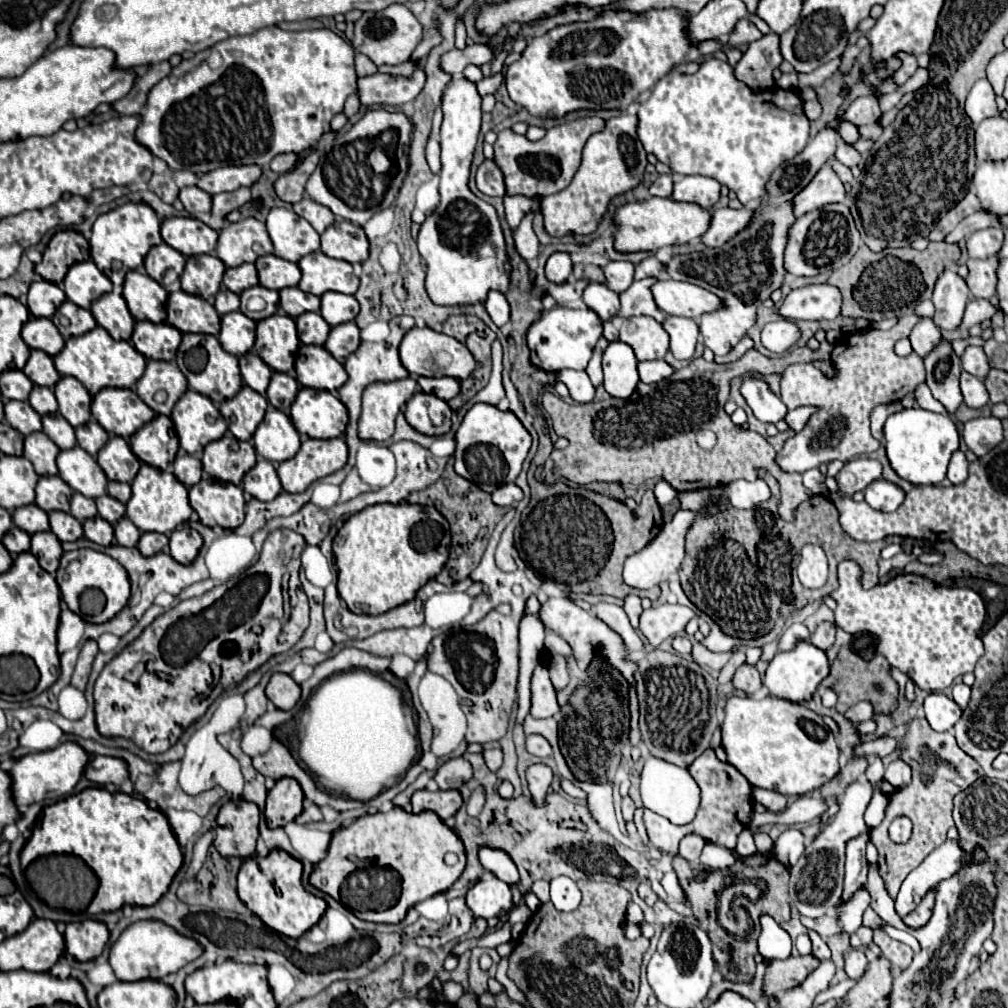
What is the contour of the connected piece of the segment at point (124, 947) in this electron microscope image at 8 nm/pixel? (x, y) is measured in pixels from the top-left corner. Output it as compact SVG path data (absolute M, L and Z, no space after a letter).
M137 921L129 925L121 937L113 943L109 963L119 981L141 981L141 979L161 979L169 973L177 973L183 965L201 955L201 945L195 939L183 937L165 923L159 921Z

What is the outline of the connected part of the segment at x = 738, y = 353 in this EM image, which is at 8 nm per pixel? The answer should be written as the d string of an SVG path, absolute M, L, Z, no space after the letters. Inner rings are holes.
M745 335L745 337L733 347L731 353L727 353L727 355L723 355L723 357L715 357L715 361L717 361L717 363L731 363L731 361L737 361L737 359L743 357L749 349L753 349L753 341Z

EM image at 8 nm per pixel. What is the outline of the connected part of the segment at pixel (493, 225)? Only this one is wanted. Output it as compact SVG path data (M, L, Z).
M451 79L443 91L441 125L441 201L431 217L425 219L417 235L417 247L427 263L425 289L435 305L477 305L489 291L507 293L511 281L511 263L499 215L493 205L479 199L467 187L473 149L481 129L481 95L469 79Z

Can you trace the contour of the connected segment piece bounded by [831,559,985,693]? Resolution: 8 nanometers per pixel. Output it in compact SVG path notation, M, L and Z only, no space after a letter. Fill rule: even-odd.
M845 559L837 567L839 573L839 587L831 593L837 601L835 609L835 623L845 633L871 633L877 637L877 653L881 653L891 667L907 673L913 683L925 691L943 691L949 687L959 675L973 671L977 659L983 655L983 643L977 631L983 627L985 621L985 603L979 593L973 589L953 589L933 583L921 575L897 575L885 585L875 585L871 589L863 589L861 577L863 569Z

